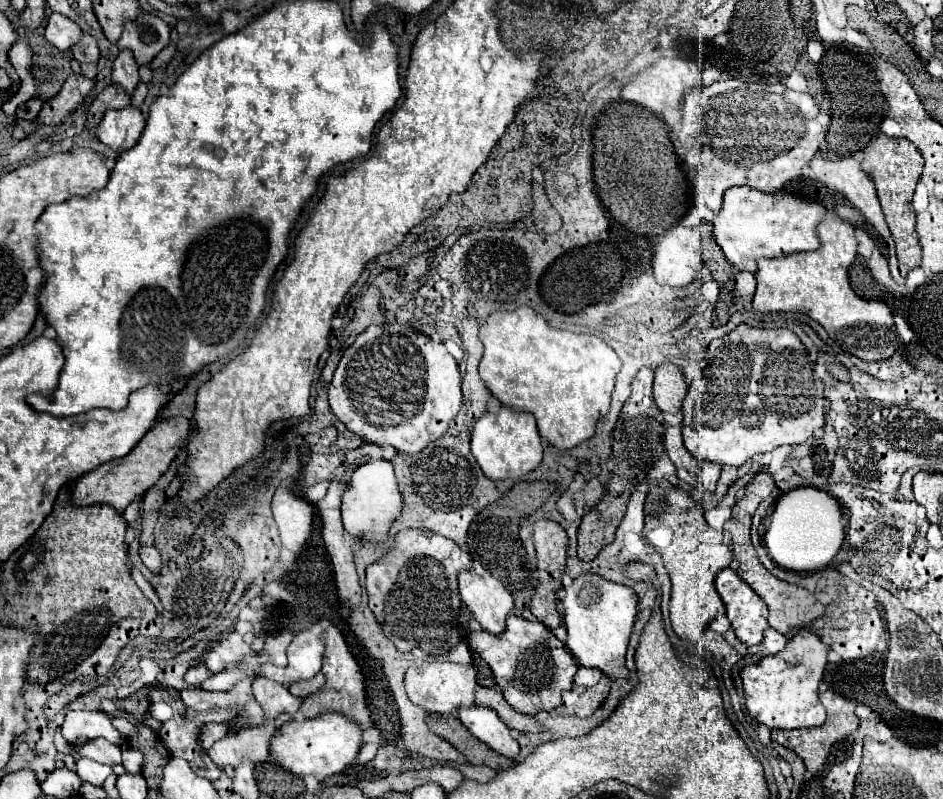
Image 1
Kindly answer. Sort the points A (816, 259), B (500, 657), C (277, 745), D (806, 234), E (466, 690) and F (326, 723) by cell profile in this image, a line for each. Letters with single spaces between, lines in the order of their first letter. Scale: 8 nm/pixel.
A
B
C F
D
E

